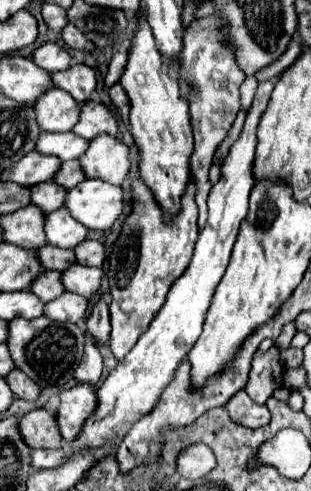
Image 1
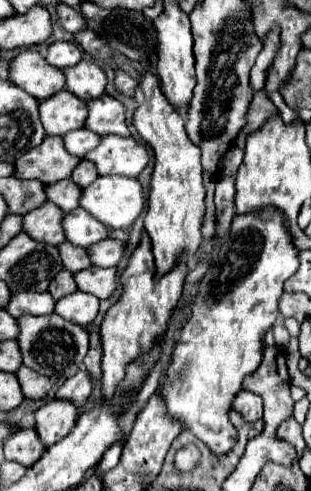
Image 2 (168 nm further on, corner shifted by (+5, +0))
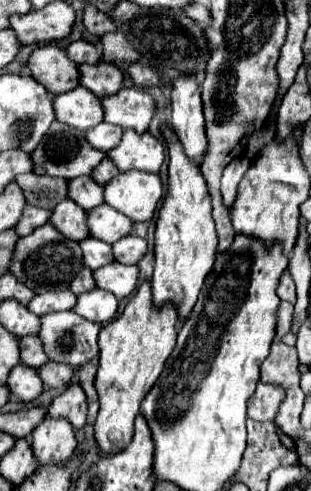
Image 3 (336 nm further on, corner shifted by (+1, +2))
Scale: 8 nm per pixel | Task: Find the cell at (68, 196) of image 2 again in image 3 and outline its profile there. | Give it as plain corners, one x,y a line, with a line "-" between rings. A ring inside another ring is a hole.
75,177
67,183
69,199
73,199
83,209
93,209
103,203
103,187
91,181
91,177

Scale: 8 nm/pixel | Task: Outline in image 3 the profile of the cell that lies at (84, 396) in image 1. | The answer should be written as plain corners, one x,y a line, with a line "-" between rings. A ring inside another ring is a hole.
45,415
31,435
31,449
39,465
61,465
77,447
75,429
63,417

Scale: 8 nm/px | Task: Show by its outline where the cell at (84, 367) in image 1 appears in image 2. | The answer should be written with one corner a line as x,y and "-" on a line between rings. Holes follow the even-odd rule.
79,369
71,379
67,379
59,391
55,393
57,399
67,399
77,407
83,407
91,395
91,379
85,369

